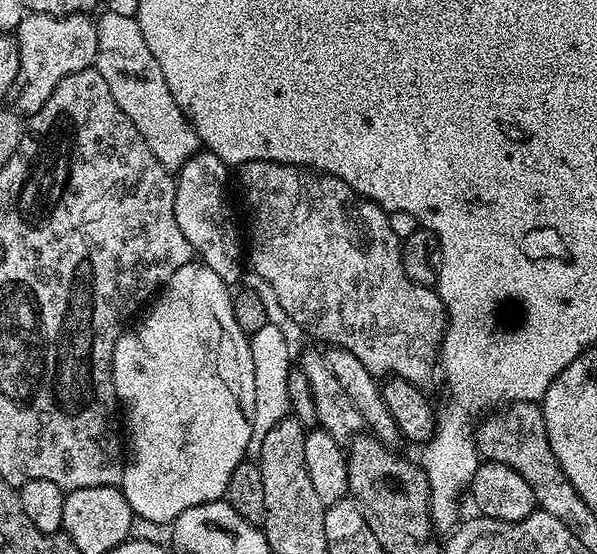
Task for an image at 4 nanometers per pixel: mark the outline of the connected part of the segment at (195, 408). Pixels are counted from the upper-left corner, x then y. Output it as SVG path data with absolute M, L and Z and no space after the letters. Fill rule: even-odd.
M199 261L187 263L182 265L182 269L178 269L178 273L174 273L174 277L170 277L168 282L163 284L162 290L155 296L154 302L139 316L140 323L133 322L121 335L120 340L116 342L116 348L112 354L112 380L116 386L116 397L122 408L123 418L126 420L126 443L127 446L128 443L132 446L132 456L130 454L127 456L124 465L122 490L133 516L140 518L141 515L148 523L168 525L173 519L186 513L186 509L194 509L203 503L215 503L223 500L228 494L230 473L234 473L236 466L245 462L246 456L249 454L248 442L252 432L252 421L245 404L244 407L240 404L235 387L239 383L251 384L254 377L254 361L250 357L249 336L245 335L242 329L238 329L238 321L234 321L232 297L233 292L230 290L229 284L225 283L222 277L218 277L218 273L214 273L214 269L210 269Z

